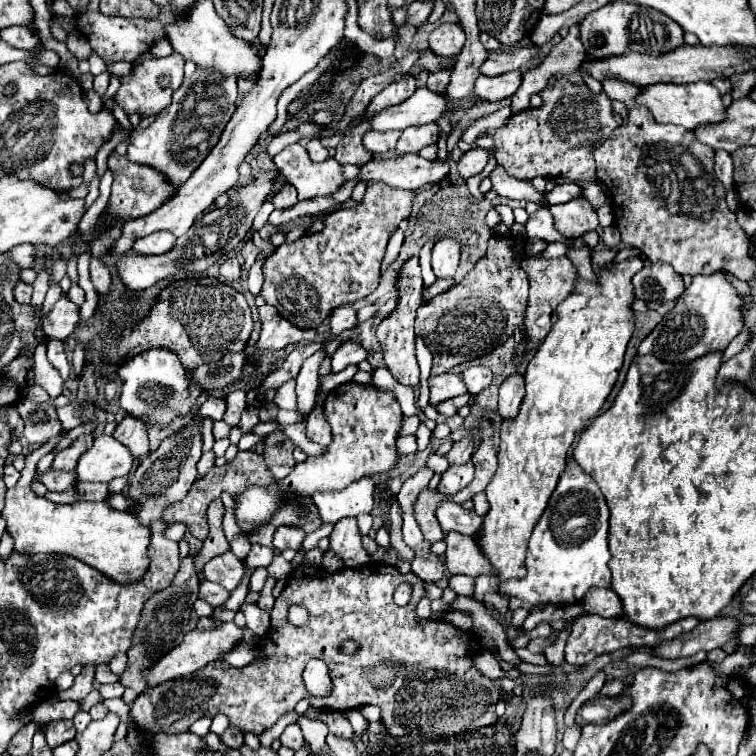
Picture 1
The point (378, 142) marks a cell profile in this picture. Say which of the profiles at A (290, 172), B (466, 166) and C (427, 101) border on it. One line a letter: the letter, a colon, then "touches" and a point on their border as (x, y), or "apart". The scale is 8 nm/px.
A: apart
B: apart
C: touches (385, 131)

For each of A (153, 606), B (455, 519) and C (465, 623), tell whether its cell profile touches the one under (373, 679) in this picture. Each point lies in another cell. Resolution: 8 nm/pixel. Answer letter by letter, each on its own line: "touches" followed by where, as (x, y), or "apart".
A: touches (137, 696)
B: apart
C: touches (456, 626)

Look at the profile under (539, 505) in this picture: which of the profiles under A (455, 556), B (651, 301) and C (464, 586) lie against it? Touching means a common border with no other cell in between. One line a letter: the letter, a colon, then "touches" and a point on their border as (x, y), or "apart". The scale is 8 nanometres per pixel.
A: touches (485, 558)
B: touches (632, 282)
C: touches (472, 588)

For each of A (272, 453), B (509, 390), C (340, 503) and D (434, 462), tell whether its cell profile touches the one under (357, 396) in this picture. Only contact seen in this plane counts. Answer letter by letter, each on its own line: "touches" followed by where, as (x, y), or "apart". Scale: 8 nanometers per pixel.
A: touches (288, 474)
B: apart
C: touches (342, 488)
D: apart

